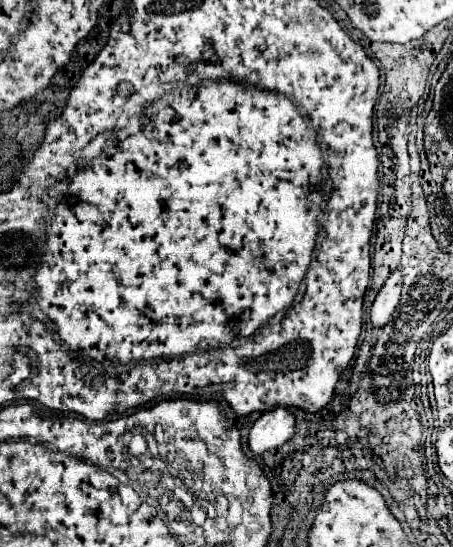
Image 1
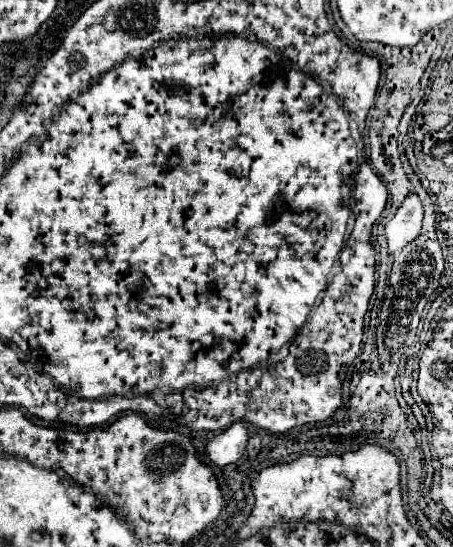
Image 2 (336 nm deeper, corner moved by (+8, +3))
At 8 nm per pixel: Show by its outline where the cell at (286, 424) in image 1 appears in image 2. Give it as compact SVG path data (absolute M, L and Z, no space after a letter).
M237 421L227 431L219 433L209 441L207 457L219 467L237 463L237 459L243 457L247 449L247 441L249 441L249 429L243 421Z

